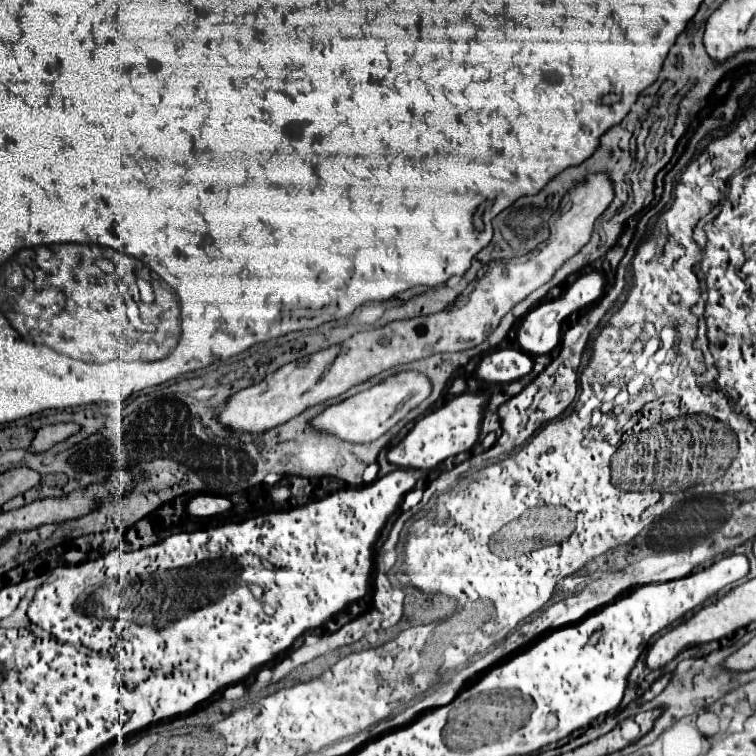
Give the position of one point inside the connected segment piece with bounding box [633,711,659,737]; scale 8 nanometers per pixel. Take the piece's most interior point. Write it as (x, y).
(645, 720)

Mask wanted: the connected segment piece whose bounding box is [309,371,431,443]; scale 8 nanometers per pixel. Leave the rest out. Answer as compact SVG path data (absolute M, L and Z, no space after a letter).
M401 371L397 375L387 377L385 381L373 385L367 391L361 391L353 397L343 399L341 403L329 405L325 411L315 415L309 423L315 431L335 435L349 443L369 443L379 439L385 431L389 431L397 421L401 421L411 409L415 409L427 395L431 393L431 381L419 371Z

